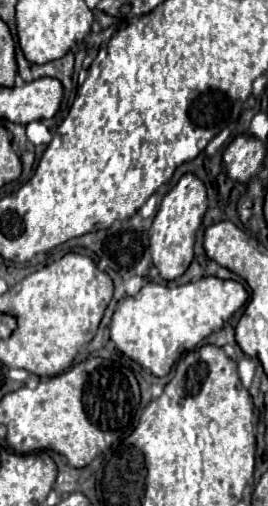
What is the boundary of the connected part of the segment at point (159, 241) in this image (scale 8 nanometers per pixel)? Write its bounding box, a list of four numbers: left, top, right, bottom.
[150,174,208,280]

